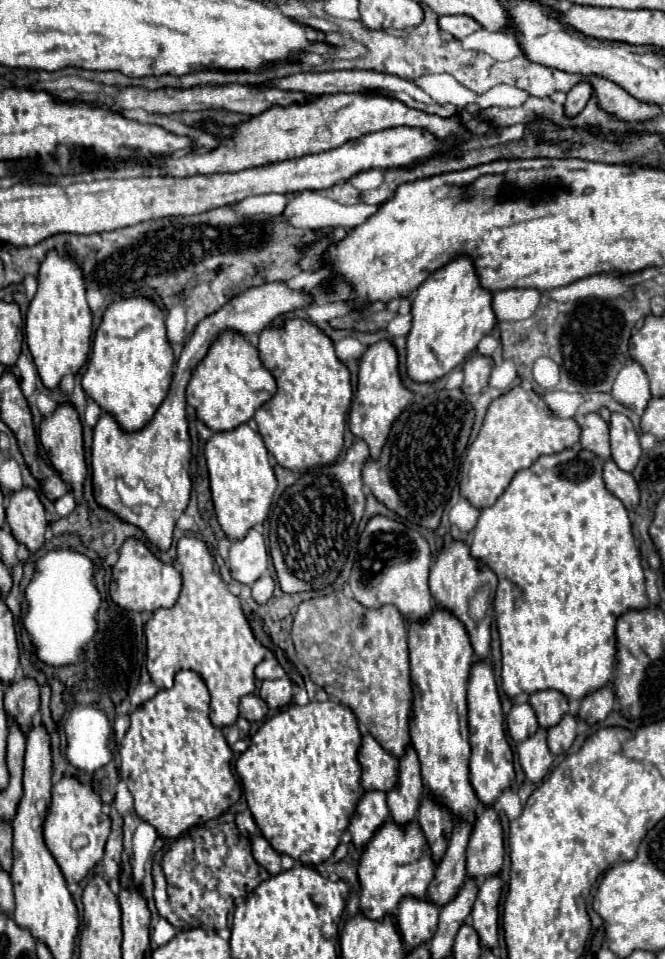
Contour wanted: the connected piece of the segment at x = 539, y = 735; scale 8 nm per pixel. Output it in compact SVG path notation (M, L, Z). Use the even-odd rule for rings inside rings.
M538 728L536 734L526 738L518 744L518 756L520 764L524 768L524 774L530 782L540 782L548 768L552 766L552 752L546 742L546 730Z

